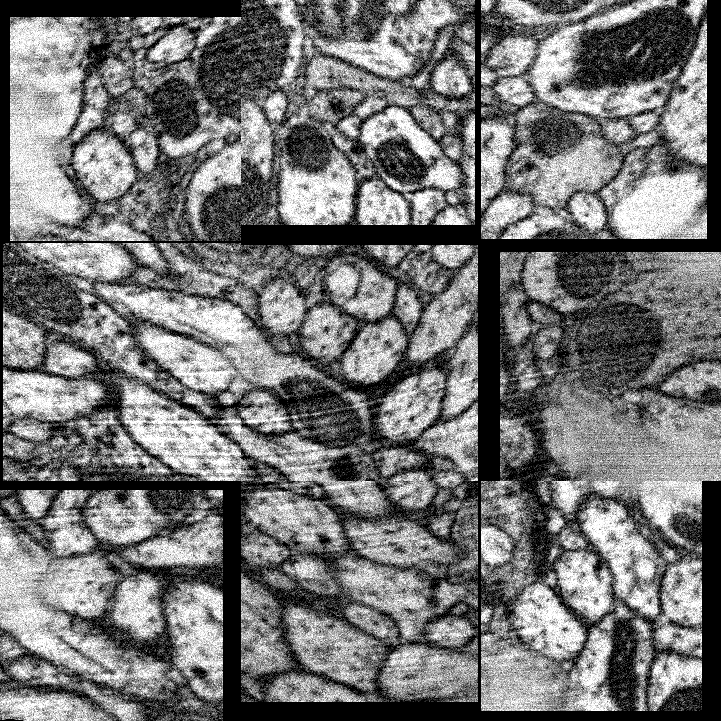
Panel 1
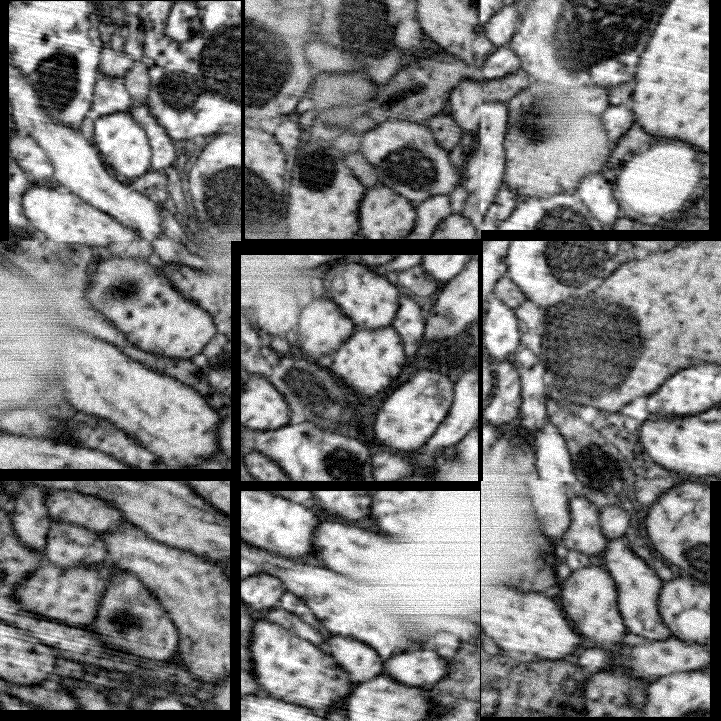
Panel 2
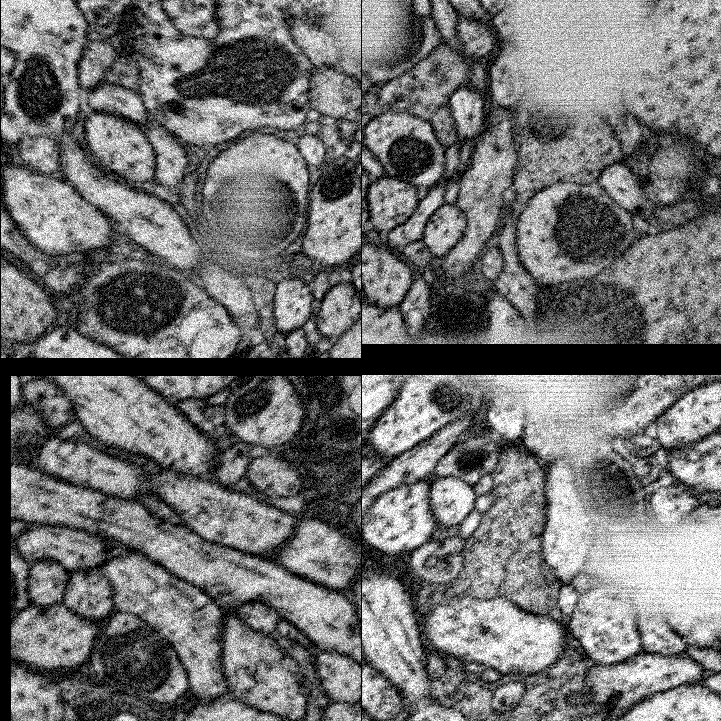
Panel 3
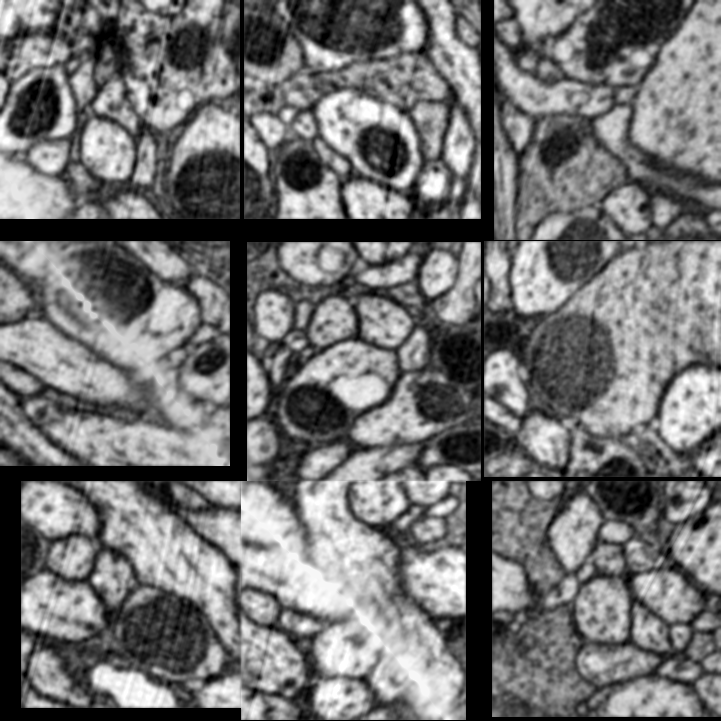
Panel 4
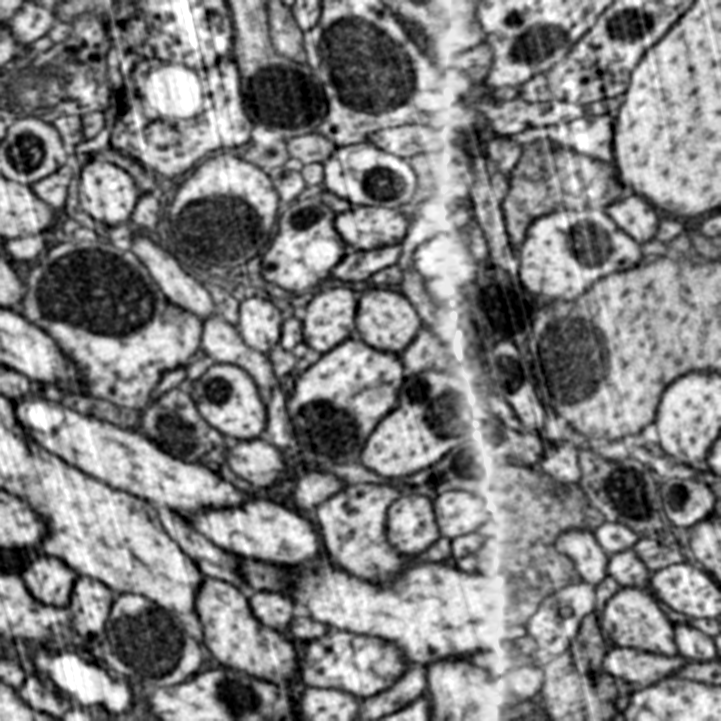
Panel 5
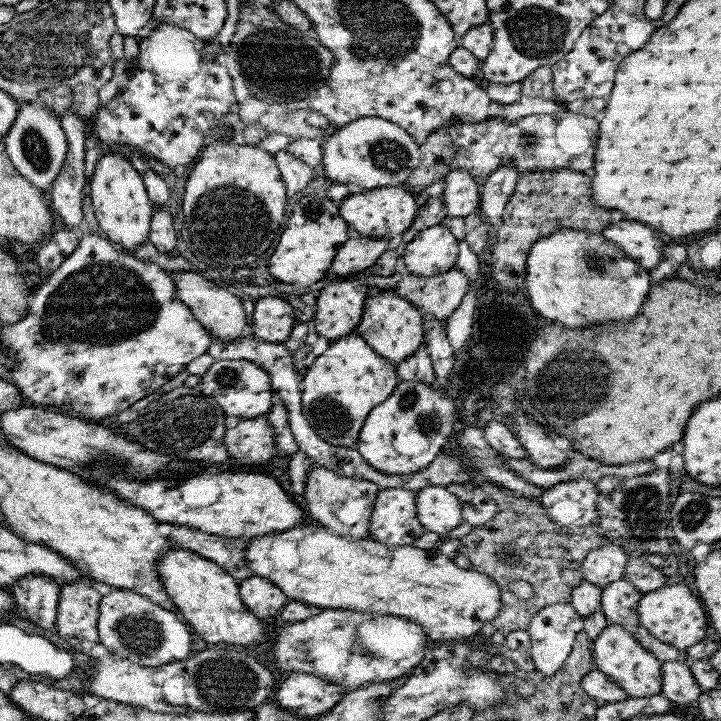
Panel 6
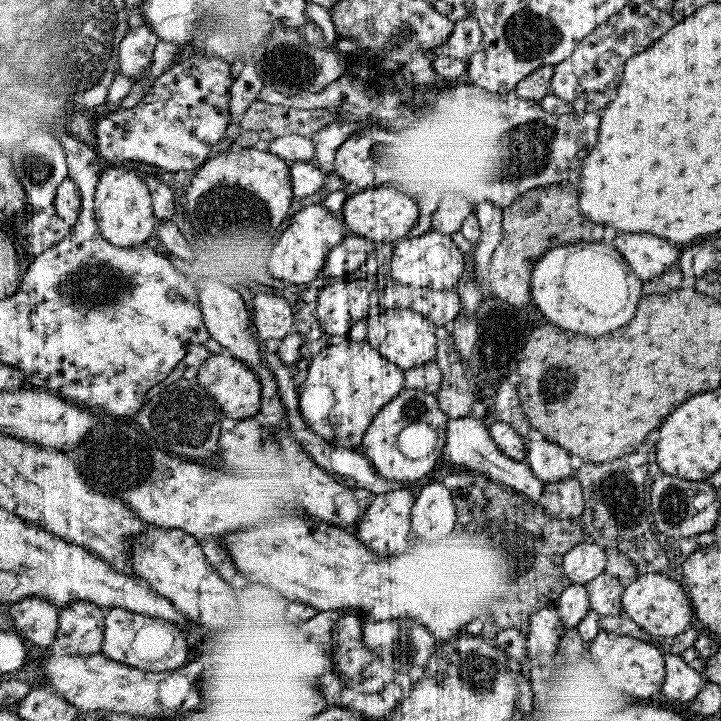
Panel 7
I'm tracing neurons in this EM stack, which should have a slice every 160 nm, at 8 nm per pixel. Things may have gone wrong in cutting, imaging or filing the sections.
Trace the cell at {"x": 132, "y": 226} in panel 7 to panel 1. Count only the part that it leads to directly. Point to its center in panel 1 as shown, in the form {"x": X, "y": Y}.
{"x": 105, "y": 170}

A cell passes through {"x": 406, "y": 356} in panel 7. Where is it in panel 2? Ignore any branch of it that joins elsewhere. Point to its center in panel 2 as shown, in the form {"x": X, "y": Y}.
{"x": 370, "y": 300}

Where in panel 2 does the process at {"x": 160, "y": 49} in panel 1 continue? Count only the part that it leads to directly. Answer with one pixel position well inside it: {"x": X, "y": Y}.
{"x": 184, "y": 24}

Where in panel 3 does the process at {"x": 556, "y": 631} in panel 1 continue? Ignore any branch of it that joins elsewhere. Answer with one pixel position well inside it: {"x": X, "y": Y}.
{"x": 487, "y": 631}

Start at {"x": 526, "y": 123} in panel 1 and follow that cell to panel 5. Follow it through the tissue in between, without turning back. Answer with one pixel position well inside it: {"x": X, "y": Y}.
{"x": 550, "y": 179}

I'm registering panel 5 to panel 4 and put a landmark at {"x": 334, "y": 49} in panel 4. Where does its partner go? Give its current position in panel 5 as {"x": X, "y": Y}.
{"x": 355, "y": 111}

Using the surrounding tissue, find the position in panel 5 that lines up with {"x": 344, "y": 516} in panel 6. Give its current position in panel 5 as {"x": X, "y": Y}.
{"x": 346, "y": 534}

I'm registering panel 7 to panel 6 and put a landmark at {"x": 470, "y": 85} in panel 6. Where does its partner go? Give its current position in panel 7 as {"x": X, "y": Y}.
{"x": 464, "y": 89}

